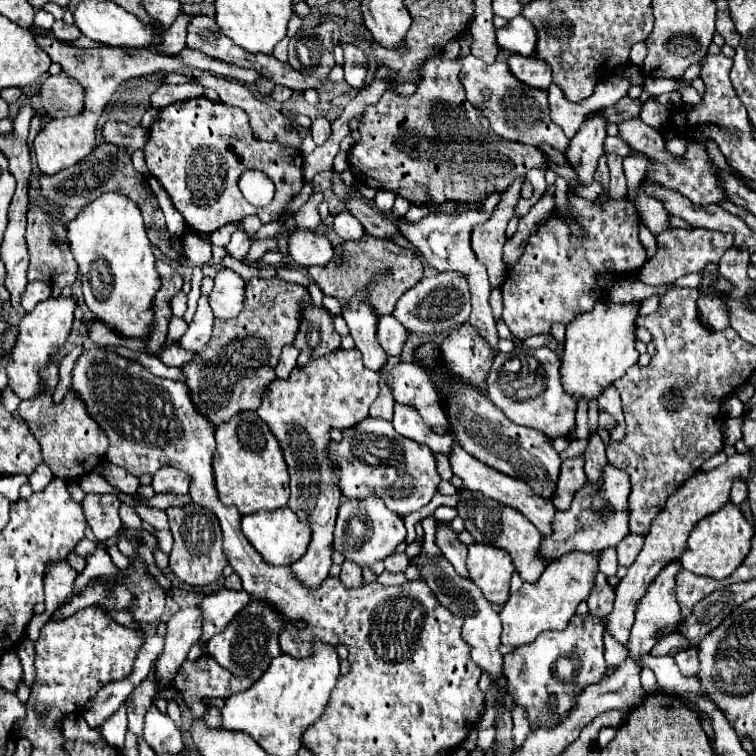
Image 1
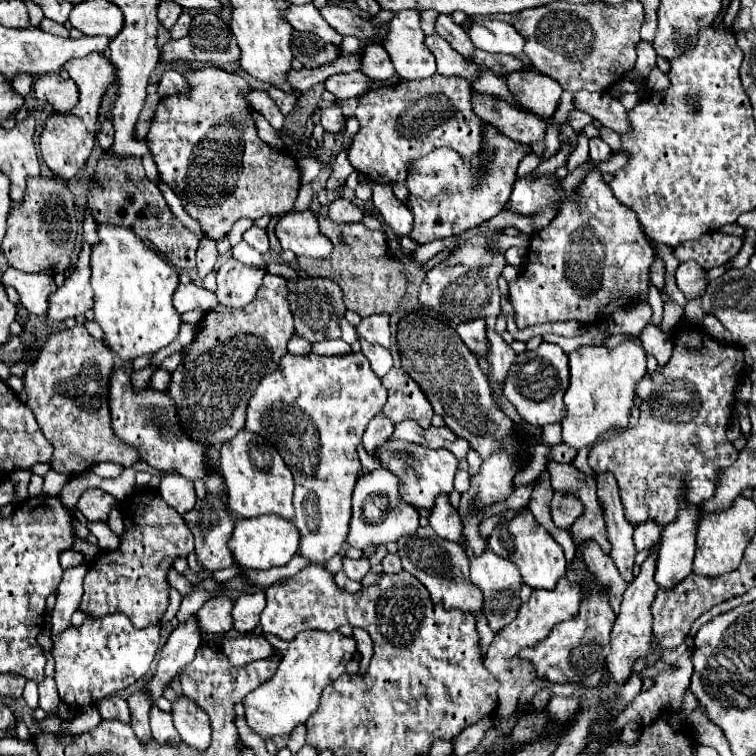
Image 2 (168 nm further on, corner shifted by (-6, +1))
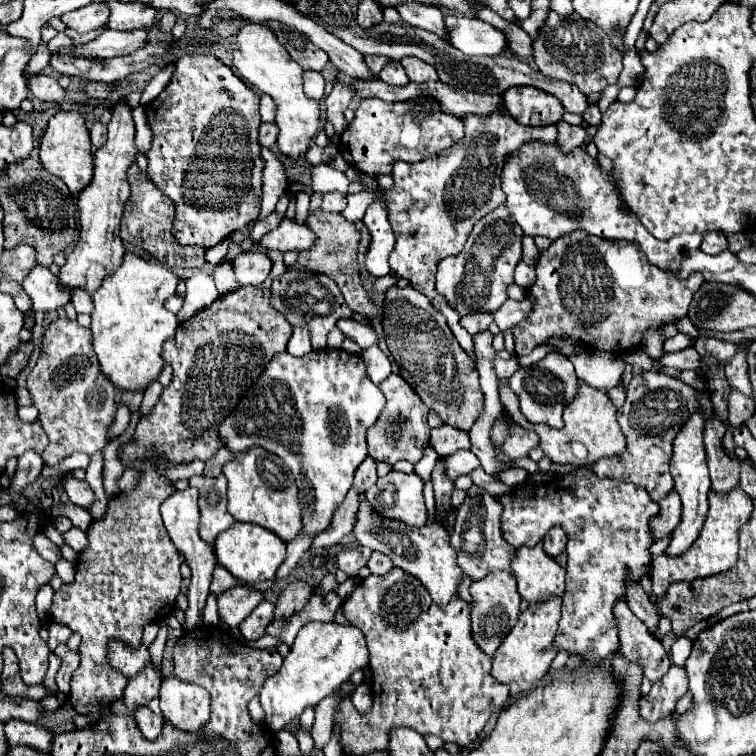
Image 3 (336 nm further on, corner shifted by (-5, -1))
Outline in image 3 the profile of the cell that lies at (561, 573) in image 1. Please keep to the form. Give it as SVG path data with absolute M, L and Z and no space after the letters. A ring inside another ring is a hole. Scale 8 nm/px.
M551 597L549 601L543 601L539 605L529 605L529 609L525 609L519 615L517 625L511 629L511 633L499 645L495 659L493 659L491 675L499 683L505 683L511 689L511 697L529 691L531 685L549 671L553 657L537 657L537 655L553 645L559 619L561 619L561 599L557 599L557 597Z

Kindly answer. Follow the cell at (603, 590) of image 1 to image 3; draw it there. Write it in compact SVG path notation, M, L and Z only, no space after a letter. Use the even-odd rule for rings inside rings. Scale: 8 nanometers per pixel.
M619 599L619 603L615 603L613 613L619 623L623 657L629 659L631 663L637 663L651 683L659 681L671 667L671 659L665 653L661 641L647 631L641 619L633 615L625 599Z

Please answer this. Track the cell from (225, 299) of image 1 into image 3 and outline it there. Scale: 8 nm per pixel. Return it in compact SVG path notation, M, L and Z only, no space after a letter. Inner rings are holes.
M265 251L241 253L237 259L233 259L235 277L237 277L241 287L261 285L267 279L271 267L273 267L273 261Z

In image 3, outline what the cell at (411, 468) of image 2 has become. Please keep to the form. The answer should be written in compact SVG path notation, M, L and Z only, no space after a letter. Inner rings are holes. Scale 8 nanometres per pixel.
M457 451L455 455L449 455L445 459L445 467L447 467L447 475L451 479L457 479L459 475L469 475L473 469L477 469L481 463L479 459L471 453L471 451Z

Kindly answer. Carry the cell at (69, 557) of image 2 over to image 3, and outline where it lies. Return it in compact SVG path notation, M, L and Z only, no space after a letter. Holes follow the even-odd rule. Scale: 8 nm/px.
M37 533L37 535L33 537L33 549L35 549L43 559L47 559L47 561L53 563L53 565L61 559L59 549L57 549L43 533Z

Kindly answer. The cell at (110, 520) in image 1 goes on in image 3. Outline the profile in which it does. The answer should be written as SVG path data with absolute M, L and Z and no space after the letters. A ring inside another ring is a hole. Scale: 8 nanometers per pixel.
M67 473L63 487L65 487L67 497L69 497L75 505L81 505L81 507L85 507L85 509L91 505L91 501L93 501L93 491L91 491L91 487L89 487L87 481L79 481L79 479L75 479L71 473Z

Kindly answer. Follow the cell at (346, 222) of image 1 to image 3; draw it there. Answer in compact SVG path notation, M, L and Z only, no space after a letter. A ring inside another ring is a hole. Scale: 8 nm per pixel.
M331 191L331 193L325 193L325 195L323 195L323 205L321 205L323 211L341 213L345 207L347 207L345 193L341 193L341 191Z

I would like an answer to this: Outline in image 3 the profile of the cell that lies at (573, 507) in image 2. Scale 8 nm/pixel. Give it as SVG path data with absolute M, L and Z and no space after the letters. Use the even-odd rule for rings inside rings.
M553 527L545 537L543 537L543 549L551 557L559 557L565 551L567 535L561 531L561 527Z

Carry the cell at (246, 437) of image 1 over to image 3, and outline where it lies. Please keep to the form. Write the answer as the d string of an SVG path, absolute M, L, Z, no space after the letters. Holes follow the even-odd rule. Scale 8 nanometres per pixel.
M251 447L247 453L235 455L223 475L229 481L229 503L227 509L235 521L253 523L273 531L285 543L295 539L301 531L301 507L299 507L299 489L293 481L291 471L285 463L261 447Z

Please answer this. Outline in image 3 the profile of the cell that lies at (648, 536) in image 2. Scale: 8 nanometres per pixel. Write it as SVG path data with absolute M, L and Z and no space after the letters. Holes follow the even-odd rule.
M671 491L665 499L659 501L659 507L661 507L661 515L653 521L653 531L655 531L655 537L661 539L665 537L667 533L671 533L677 525L679 525L679 519L681 519L681 499L677 495L677 491Z

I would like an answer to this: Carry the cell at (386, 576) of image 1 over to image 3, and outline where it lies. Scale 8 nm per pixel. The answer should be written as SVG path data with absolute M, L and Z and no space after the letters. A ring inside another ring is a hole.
M359 577L348 578L345 582L339 585L336 592L341 597L342 600L345 600L361 582Z

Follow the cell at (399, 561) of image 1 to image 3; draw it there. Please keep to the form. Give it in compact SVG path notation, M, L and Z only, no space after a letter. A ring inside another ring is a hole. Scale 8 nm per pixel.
M373 553L371 559L369 559L369 563L367 563L367 567L369 567L371 573L375 573L375 575L385 575L385 573L393 567L393 563L391 563L391 559L389 559L387 555L383 555L383 553Z

